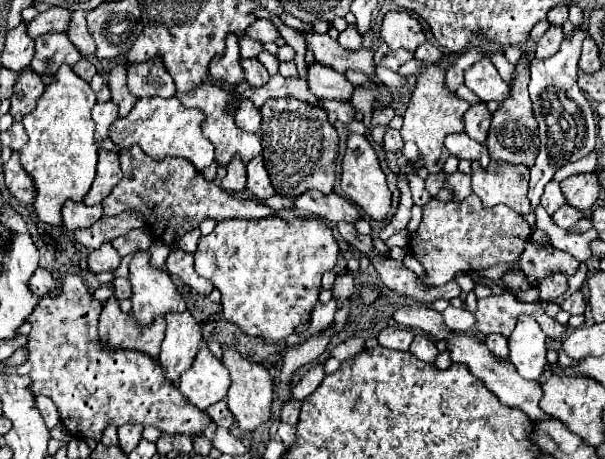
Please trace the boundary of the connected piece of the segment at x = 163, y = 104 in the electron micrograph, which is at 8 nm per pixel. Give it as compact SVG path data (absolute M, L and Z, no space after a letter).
M143 97L137 101L137 105L127 117L117 119L113 123L109 137L113 139L113 143L119 145L119 149L139 145L153 159L185 157L201 171L213 163L213 145L201 133L203 121L205 121L205 113L183 107L177 97L171 97L171 99Z

